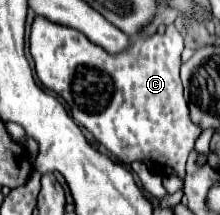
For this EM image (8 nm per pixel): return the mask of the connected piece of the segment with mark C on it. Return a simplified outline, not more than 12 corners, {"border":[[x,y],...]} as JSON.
{"border":[[35,17],[39,81],[127,165],[185,177],[175,25],[109,55]]}

